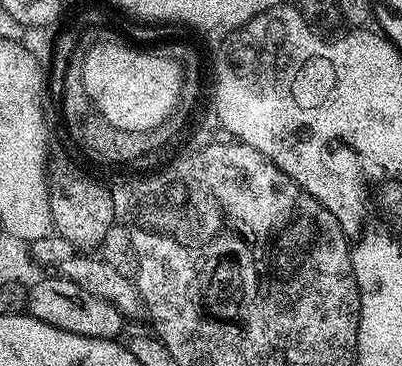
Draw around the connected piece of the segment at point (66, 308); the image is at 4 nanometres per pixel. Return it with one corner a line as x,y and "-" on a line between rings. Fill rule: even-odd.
63,276
56,278
39,277
34,285
29,287
30,299
27,300
25,309
30,317
40,320
44,324
52,324
52,328
60,328
64,332
72,332
76,336
89,338
108,338
111,340
119,337
122,330
124,317
115,306
90,295
74,282

